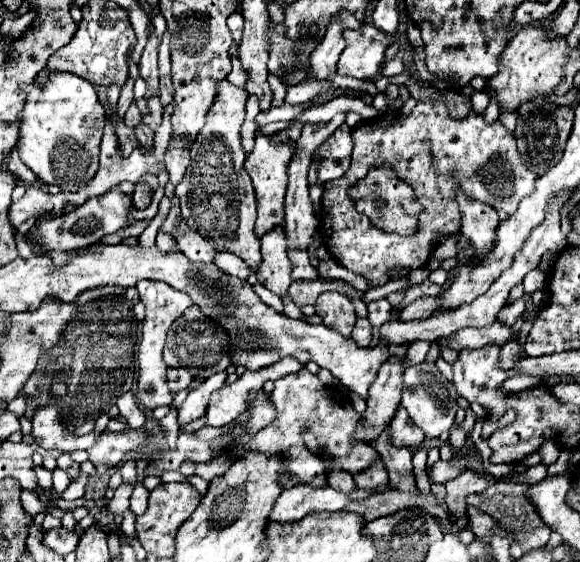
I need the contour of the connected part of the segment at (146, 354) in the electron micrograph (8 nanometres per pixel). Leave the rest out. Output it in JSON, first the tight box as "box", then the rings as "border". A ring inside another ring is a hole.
{"box":[136,281,192,409],"border":[[[140,281],[136,285],[140,293],[140,301],[146,305],[146,319],[142,321],[142,343],[138,349],[138,381],[136,381],[136,397],[146,409],[156,409],[160,405],[170,405],[174,399],[174,393],[168,387],[166,379],[166,363],[162,359],[162,349],[166,343],[166,333],[170,325],[192,305],[192,299],[176,291],[174,287],[160,283],[160,281]]]}

